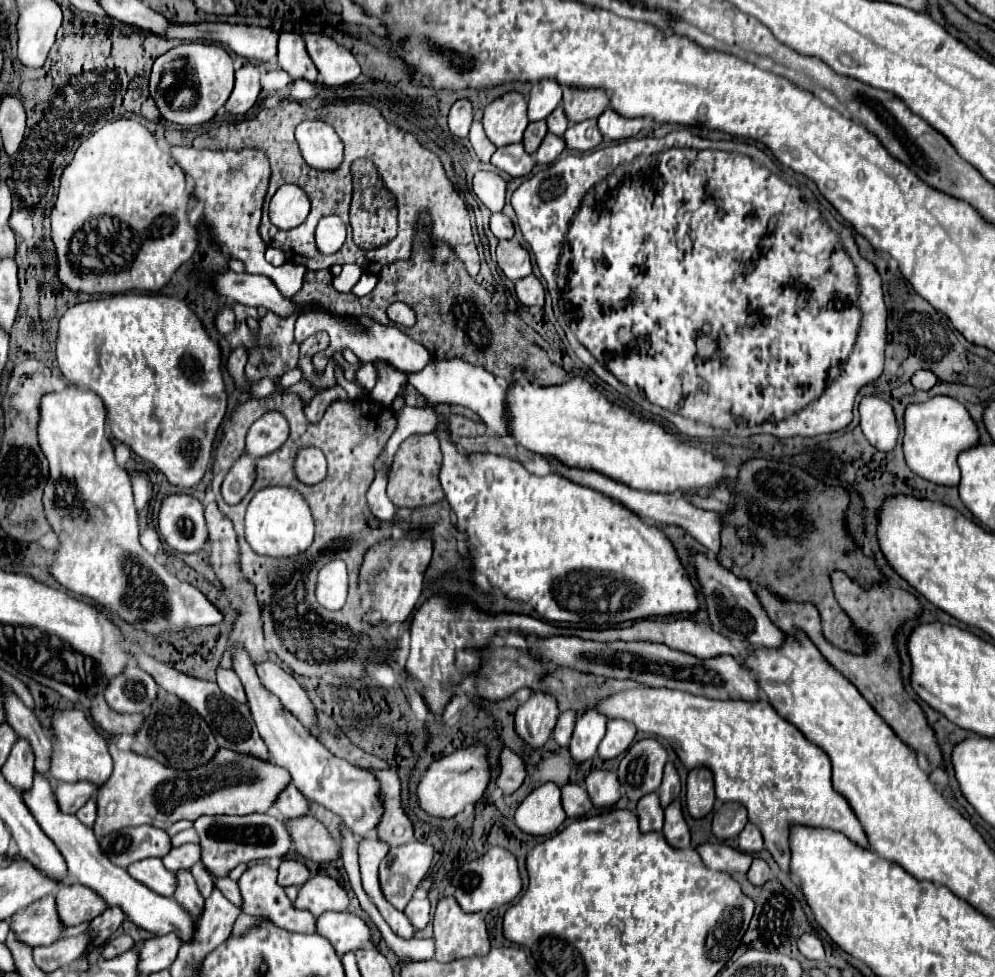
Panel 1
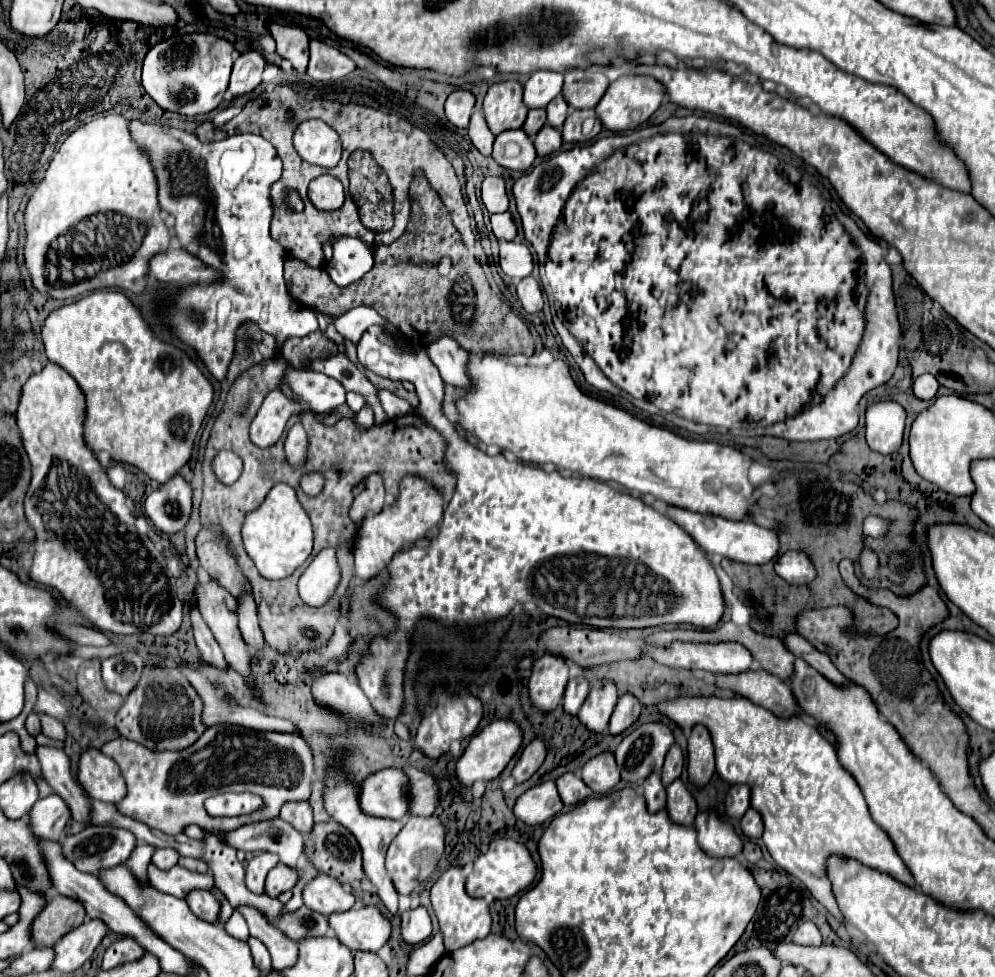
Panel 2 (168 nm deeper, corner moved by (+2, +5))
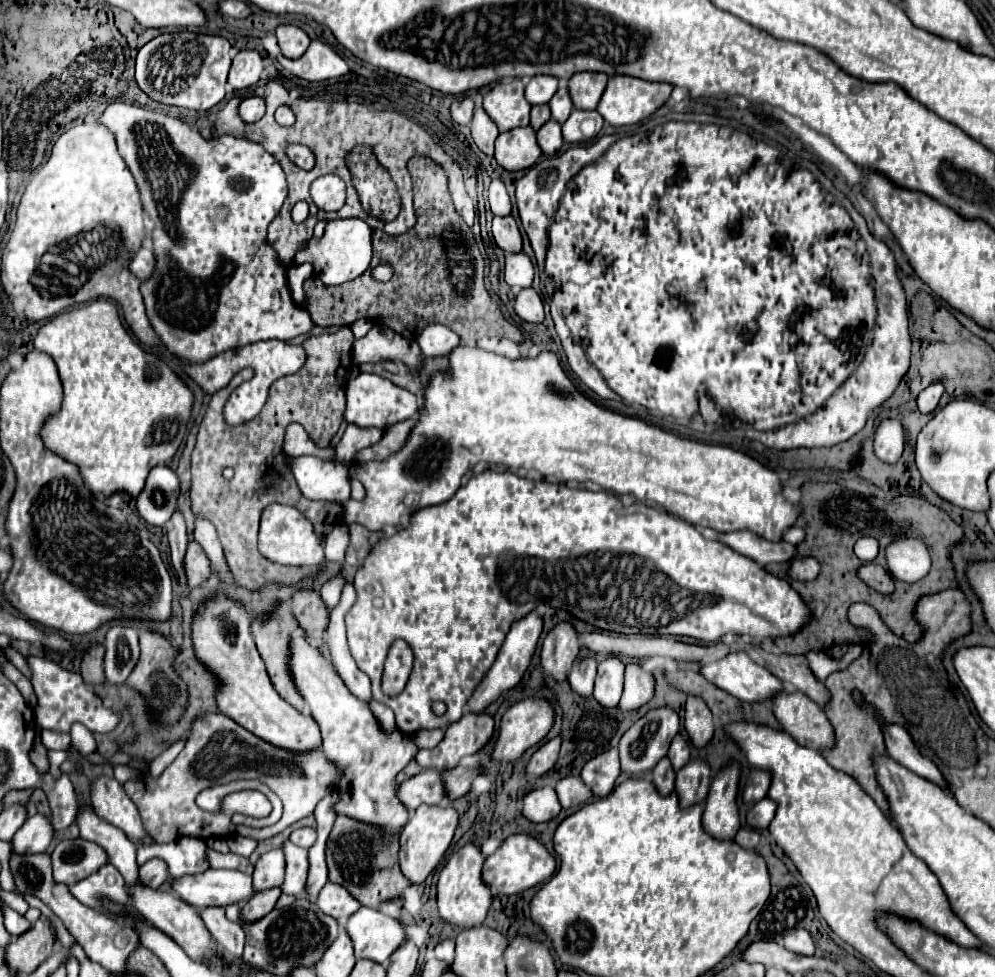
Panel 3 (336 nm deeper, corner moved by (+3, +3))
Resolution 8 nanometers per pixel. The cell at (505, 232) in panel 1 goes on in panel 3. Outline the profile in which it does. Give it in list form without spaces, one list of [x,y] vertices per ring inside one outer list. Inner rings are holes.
[[[494,216],[492,220],[492,234],[496,244],[504,252],[520,252],[522,250],[522,238],[520,230],[512,216]]]

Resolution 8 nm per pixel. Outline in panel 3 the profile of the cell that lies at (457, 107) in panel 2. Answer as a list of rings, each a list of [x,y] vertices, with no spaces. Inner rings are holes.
[[[458,98],[450,106],[452,120],[458,122],[458,124],[470,124],[472,112],[474,112],[474,102],[470,98]]]

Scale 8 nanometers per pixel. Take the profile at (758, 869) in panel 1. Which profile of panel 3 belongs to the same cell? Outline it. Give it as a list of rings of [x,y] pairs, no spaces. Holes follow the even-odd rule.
[[[742,828],[742,830],[736,834],[734,842],[740,844],[742,848],[746,848],[746,850],[756,850],[758,844],[760,844],[760,834],[754,832],[754,830],[744,830],[744,828]]]

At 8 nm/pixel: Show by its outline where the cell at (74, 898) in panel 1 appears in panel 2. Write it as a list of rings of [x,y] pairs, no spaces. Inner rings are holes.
[[[53,896],[31,924],[31,940],[37,946],[51,948],[61,936],[83,924],[83,920],[83,906],[79,906],[77,900]]]

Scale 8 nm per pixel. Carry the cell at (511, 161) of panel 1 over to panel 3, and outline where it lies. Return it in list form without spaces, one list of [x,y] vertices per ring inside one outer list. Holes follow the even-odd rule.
[[[514,128],[508,132],[502,132],[496,138],[496,162],[514,172],[514,170],[528,170],[536,164],[540,158],[540,146],[536,144],[536,132],[526,128]]]

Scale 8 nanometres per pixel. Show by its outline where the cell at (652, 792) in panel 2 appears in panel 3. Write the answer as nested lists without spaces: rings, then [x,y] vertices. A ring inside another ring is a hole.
[[[662,758],[658,762],[658,766],[652,770],[652,782],[658,790],[658,794],[662,796],[668,796],[672,790],[674,790],[674,770],[670,766],[670,760],[668,758]]]

